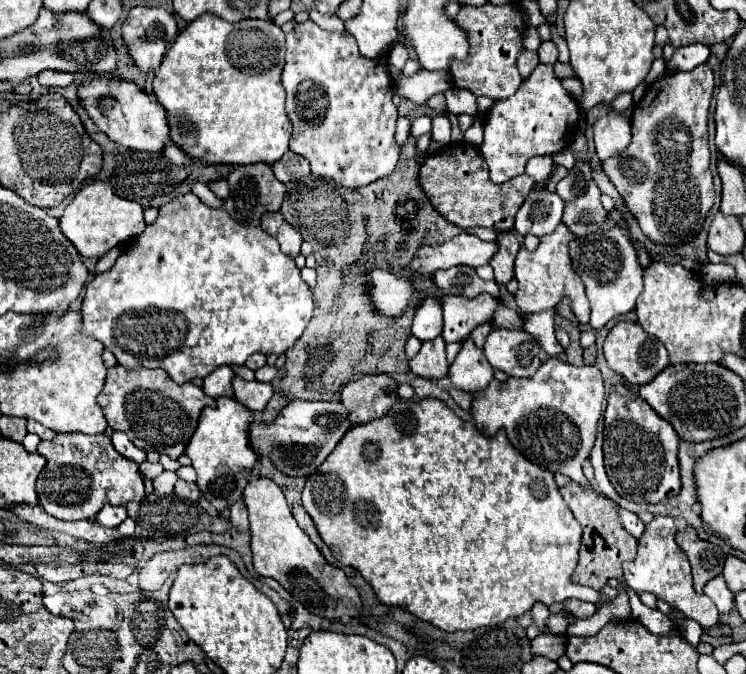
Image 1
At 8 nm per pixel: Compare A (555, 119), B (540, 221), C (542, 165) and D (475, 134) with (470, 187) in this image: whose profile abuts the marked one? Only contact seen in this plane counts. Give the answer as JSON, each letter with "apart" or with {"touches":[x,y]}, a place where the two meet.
{"A":{"touches":[488,171]},"B":{"touches":[521,206]},"C":{"touches":[530,177]},"D":{"touches":[471,143]}}

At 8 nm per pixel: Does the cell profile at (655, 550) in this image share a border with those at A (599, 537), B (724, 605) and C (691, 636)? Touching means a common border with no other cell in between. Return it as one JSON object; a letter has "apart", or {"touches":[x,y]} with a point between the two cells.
{"A":{"touches":[630,560]},"B":{"touches":[713,602]},"C":{"touches":[695,621]}}

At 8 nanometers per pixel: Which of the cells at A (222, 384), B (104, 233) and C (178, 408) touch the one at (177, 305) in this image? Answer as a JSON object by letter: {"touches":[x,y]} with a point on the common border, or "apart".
{"A":{"touches":[217,367]},"B":{"touches":[136,235]},"C":{"touches":[155,368]}}

